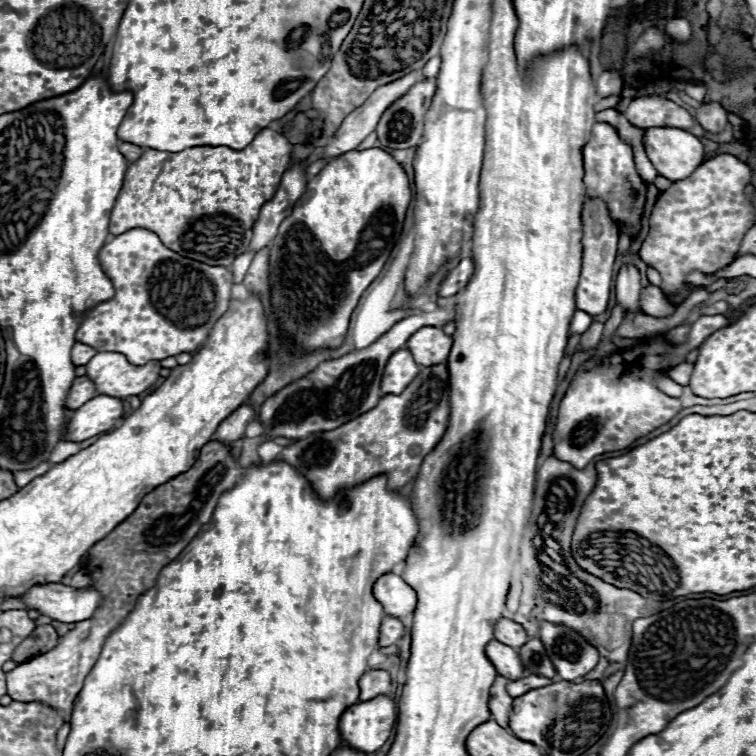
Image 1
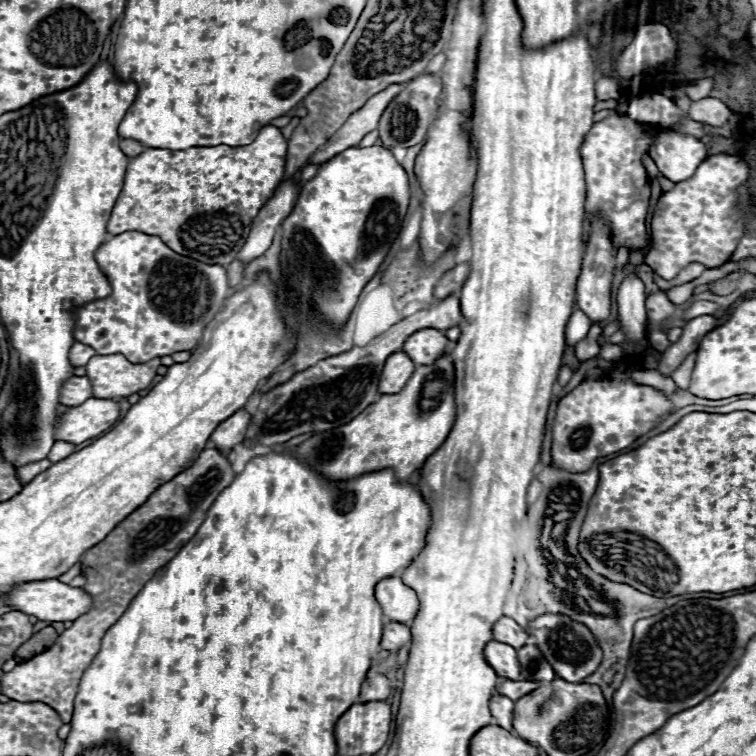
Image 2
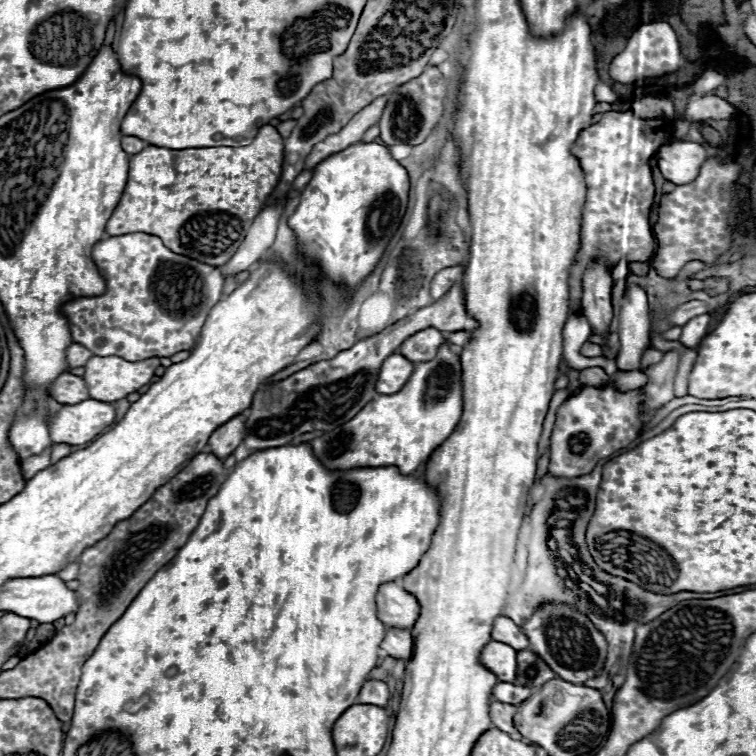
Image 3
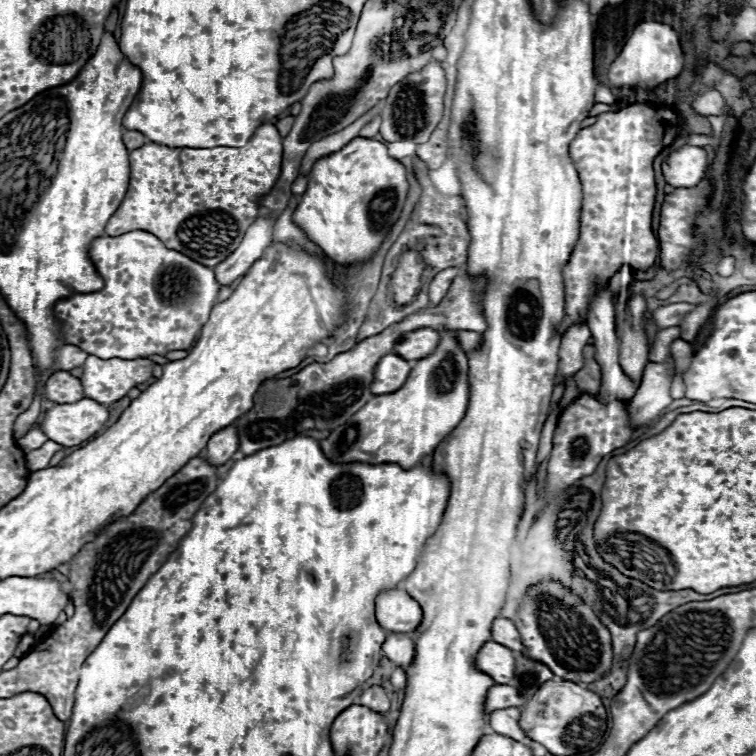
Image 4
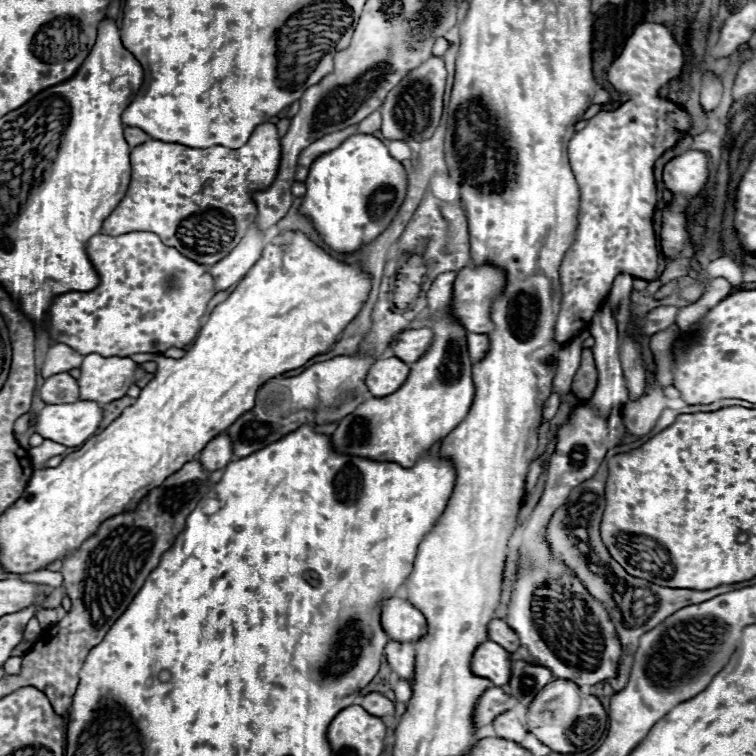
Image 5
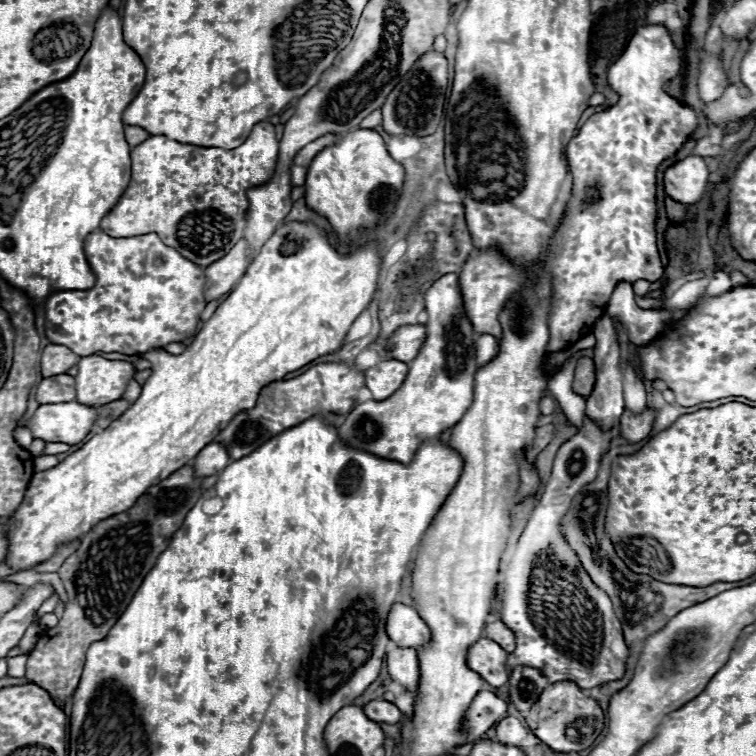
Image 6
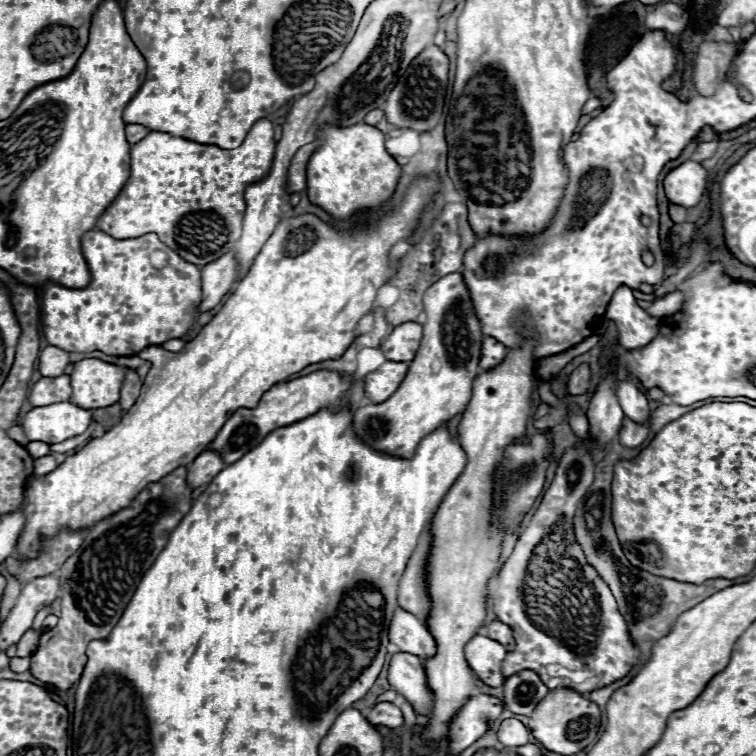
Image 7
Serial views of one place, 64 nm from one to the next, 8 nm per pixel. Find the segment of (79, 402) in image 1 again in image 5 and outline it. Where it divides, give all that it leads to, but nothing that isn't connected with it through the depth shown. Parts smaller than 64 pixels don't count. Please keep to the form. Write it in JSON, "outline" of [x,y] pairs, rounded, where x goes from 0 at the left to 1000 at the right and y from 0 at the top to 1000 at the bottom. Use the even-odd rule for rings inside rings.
{"outline":[[[90,492],[71,495],[63,503],[58,503],[58,511],[53,513],[53,526],[63,534],[87,534],[87,532],[103,532],[106,516],[101,500],[95,500]]]}

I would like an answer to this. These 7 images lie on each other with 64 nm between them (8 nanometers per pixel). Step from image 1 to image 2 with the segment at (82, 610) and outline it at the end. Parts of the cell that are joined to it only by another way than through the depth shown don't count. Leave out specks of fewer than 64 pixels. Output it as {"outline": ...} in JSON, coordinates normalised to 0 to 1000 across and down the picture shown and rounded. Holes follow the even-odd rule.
{"outline":[[[50,767],[50,770],[32,770],[19,775],[11,786],[8,786],[11,796],[16,802],[21,802],[21,807],[37,812],[37,815],[48,815],[50,820],[63,820],[63,823],[95,823],[101,817],[106,817],[108,812],[114,812],[114,807],[119,807],[122,802],[122,791],[119,786],[114,786],[108,778],[95,778],[79,767]]]}

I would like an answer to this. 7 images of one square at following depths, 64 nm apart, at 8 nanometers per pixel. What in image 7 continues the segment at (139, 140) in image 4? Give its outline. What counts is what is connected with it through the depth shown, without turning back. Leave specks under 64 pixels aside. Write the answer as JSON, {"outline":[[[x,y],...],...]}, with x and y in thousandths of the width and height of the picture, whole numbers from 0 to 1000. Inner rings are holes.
{"outline":[[[167,164],[167,183],[169,183],[172,190],[185,188],[196,175],[198,175],[198,172],[190,169],[190,167],[185,167],[185,164]]]}

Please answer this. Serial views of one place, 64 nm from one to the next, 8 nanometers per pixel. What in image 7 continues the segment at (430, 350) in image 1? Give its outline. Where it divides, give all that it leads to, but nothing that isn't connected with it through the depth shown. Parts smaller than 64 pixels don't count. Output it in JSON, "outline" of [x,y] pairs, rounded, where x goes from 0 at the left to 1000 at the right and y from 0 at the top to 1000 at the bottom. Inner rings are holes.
{"outline":[[[537,426],[524,431],[511,450],[503,455],[503,463],[513,476],[524,479],[542,479],[556,458],[558,450],[558,429]]]}

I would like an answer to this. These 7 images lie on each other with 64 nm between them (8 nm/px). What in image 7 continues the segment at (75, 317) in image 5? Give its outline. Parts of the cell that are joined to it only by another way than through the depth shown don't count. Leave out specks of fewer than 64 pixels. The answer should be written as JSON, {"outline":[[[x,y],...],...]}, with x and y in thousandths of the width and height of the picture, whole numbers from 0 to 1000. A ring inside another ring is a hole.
{"outline":[[[119,304],[108,315],[108,333],[122,362],[119,378],[101,386],[85,386],[85,381],[79,381],[77,376],[63,373],[56,384],[58,444],[69,458],[106,468],[132,463],[138,468],[177,471],[196,458],[212,458],[228,447],[241,447],[254,434],[262,413],[262,399],[267,399],[262,352],[230,336],[230,331],[212,320],[206,310],[153,317],[132,304]],[[206,331],[214,331],[220,336],[220,352],[214,354],[201,352],[198,339]]]}

